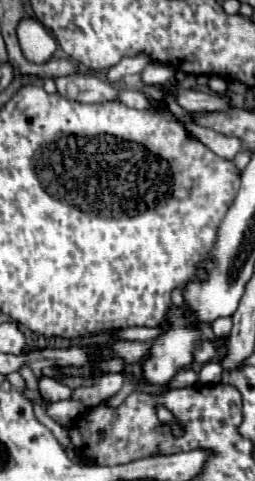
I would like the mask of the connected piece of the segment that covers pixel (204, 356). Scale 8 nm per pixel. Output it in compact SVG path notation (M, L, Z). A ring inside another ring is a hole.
M227 338L219 342L209 342L209 340L205 340L205 342L201 344L201 348L195 352L195 360L197 360L197 362L209 362L209 360L213 360L213 358L216 358L217 346L219 346L219 344L225 344L226 342Z

